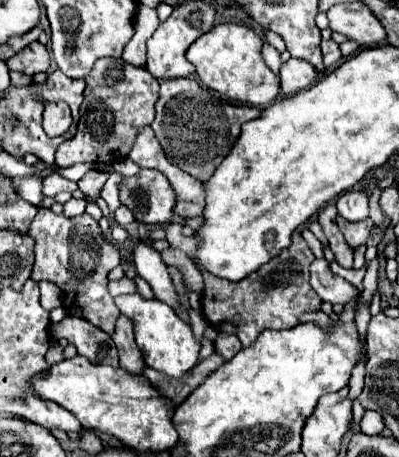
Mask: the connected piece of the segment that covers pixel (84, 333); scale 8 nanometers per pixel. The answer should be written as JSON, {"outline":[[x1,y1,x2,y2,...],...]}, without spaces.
{"outline":[[66,316,62,322,52,323,50,329,56,341,66,338,76,346,78,354,88,358,92,364,118,366,118,350,112,342,112,336,92,326,88,320]]}

